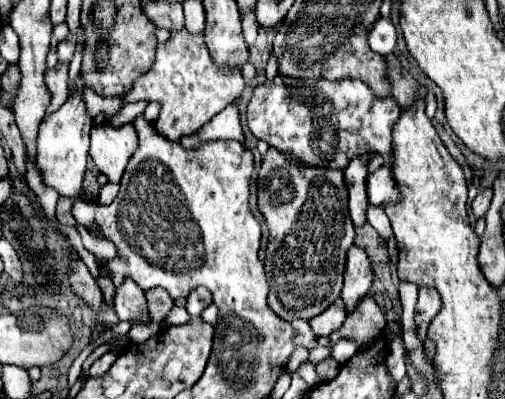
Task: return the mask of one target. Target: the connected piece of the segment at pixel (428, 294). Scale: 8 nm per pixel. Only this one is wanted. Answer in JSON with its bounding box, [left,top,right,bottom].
[415,287,441,339]

